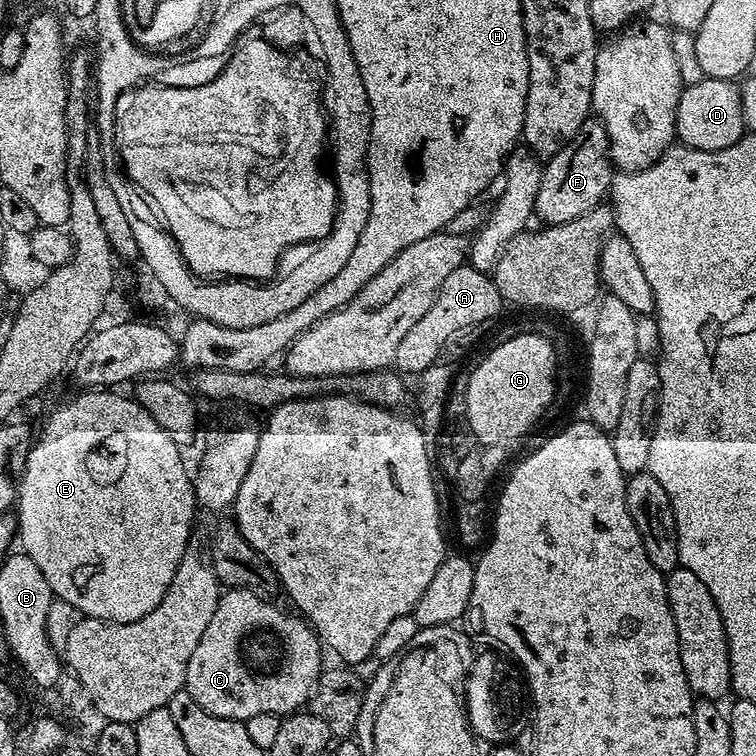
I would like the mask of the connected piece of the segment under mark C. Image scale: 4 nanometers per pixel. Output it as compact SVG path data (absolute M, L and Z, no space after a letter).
M232 588L229 592L227 589L221 595L210 626L206 626L202 638L198 638L198 646L194 646L194 654L190 654L184 679L184 688L190 698L194 698L206 714L242 721L254 718L254 714L274 714L283 718L301 711L311 701L322 671L322 641L303 616L289 612L283 612L278 605L263 600L248 588Z

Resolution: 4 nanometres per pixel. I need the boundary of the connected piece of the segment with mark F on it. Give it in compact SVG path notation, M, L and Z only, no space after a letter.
M590 118L580 127L578 134L574 134L574 138L543 165L535 215L540 215L545 225L565 224L601 207L603 200L600 199L609 195L613 171L606 126L598 118Z

